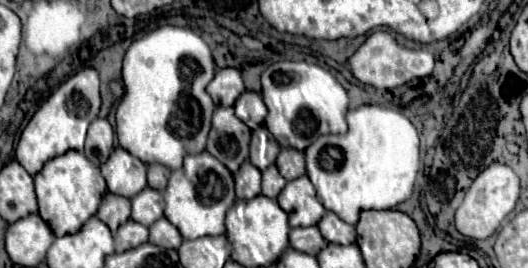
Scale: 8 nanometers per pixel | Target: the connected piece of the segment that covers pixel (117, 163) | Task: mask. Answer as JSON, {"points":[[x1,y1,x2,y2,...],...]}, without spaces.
{"points":[[123,148,113,150,113,156,101,166,101,172,111,194,133,198,147,186,147,166]]}

